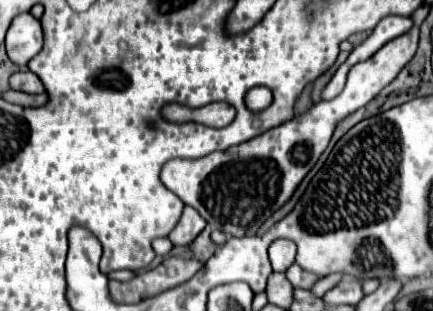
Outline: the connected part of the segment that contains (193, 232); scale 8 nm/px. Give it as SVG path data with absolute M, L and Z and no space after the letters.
M185 207L179 225L169 233L169 239L173 241L173 245L189 245L203 229L205 229L207 221L203 217L199 217L197 209Z

